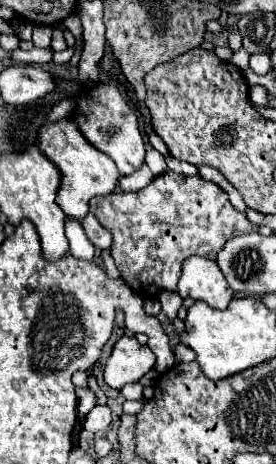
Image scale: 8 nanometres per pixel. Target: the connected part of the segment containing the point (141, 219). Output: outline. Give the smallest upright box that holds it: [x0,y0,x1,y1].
[90,170,258,298]

